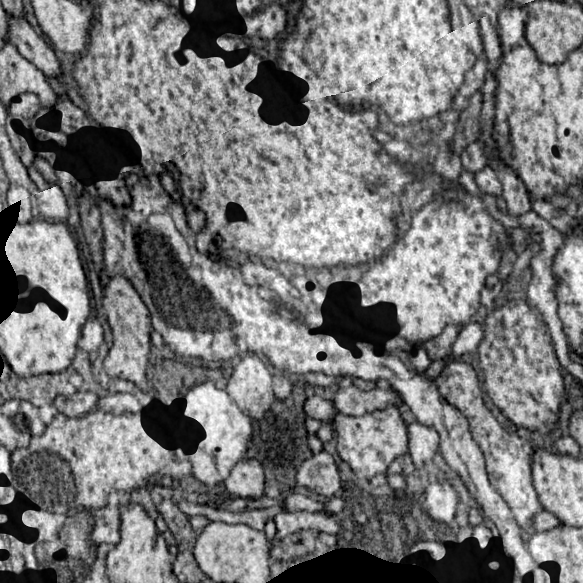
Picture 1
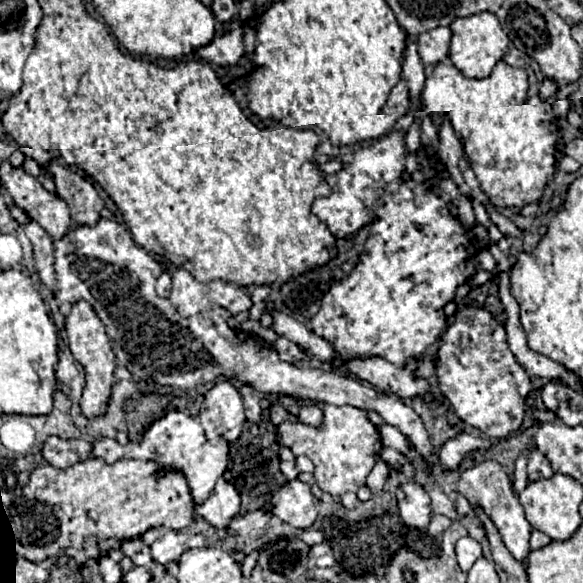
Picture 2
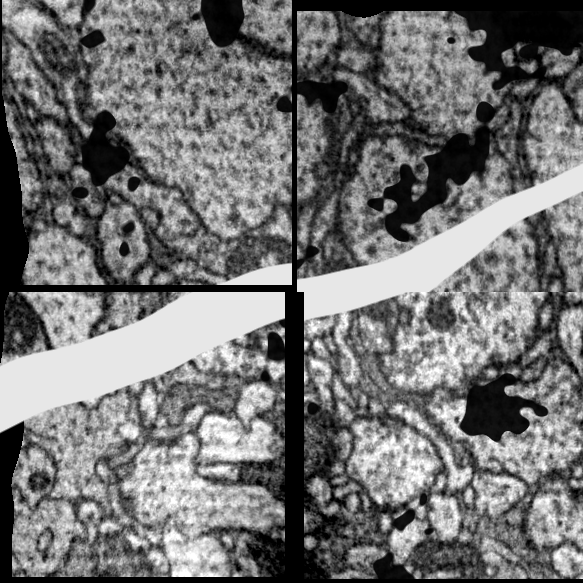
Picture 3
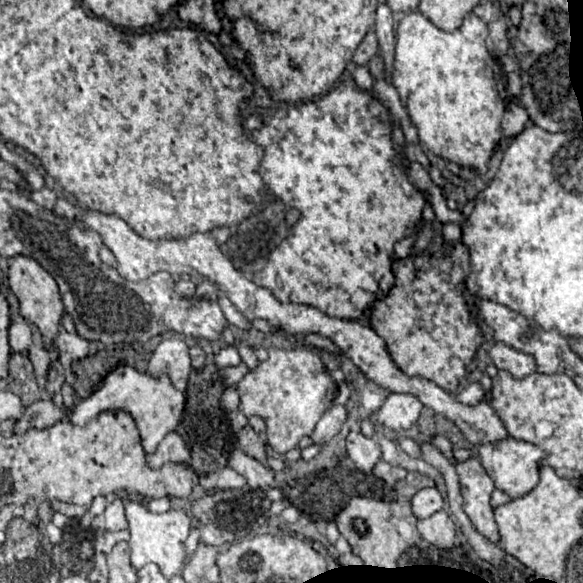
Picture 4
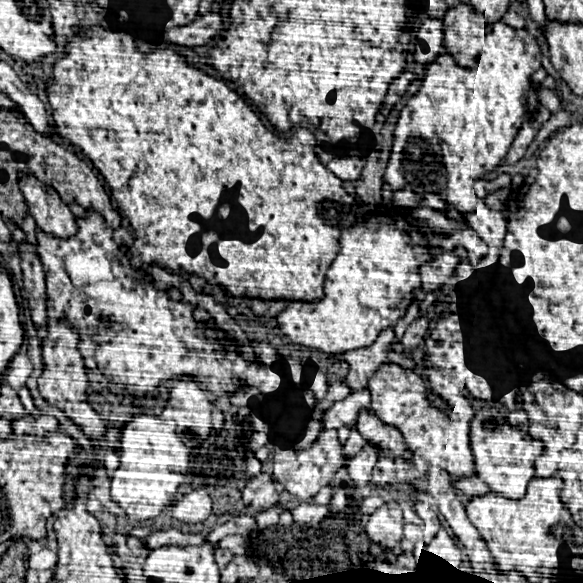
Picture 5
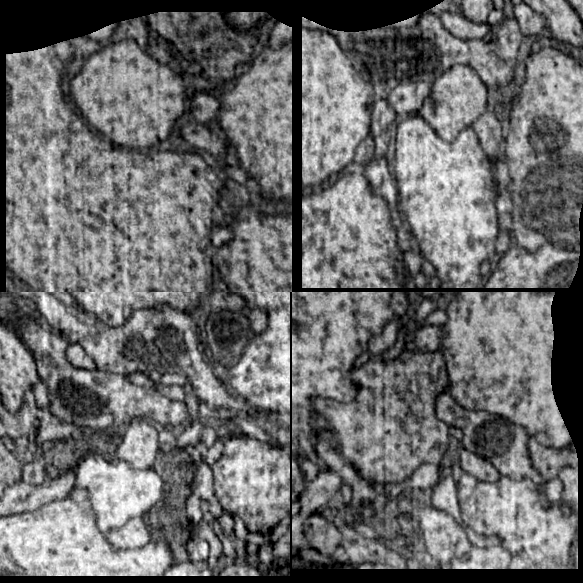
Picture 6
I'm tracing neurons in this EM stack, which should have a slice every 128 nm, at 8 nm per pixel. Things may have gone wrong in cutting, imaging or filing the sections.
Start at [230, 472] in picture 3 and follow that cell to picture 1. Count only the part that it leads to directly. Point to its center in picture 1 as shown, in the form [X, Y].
[247, 481]

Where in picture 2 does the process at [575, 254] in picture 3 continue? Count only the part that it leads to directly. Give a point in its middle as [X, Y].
[506, 125]

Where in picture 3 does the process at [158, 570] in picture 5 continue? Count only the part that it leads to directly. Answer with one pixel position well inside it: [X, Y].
[200, 569]

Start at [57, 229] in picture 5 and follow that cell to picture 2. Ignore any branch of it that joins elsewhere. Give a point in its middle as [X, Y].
[48, 211]

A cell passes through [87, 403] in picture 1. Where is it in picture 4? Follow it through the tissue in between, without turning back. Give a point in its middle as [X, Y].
[41, 414]

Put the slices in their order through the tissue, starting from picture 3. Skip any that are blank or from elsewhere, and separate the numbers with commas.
3, 6, 4, 2, 1, 5

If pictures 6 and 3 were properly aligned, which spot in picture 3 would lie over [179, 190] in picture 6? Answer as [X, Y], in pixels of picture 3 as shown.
[310, 118]

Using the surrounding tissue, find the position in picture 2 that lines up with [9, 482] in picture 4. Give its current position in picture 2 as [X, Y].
[58, 517]

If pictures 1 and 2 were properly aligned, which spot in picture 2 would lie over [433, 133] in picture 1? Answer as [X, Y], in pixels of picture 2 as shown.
[384, 155]

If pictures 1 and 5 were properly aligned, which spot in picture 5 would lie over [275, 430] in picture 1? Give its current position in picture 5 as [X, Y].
[215, 450]

